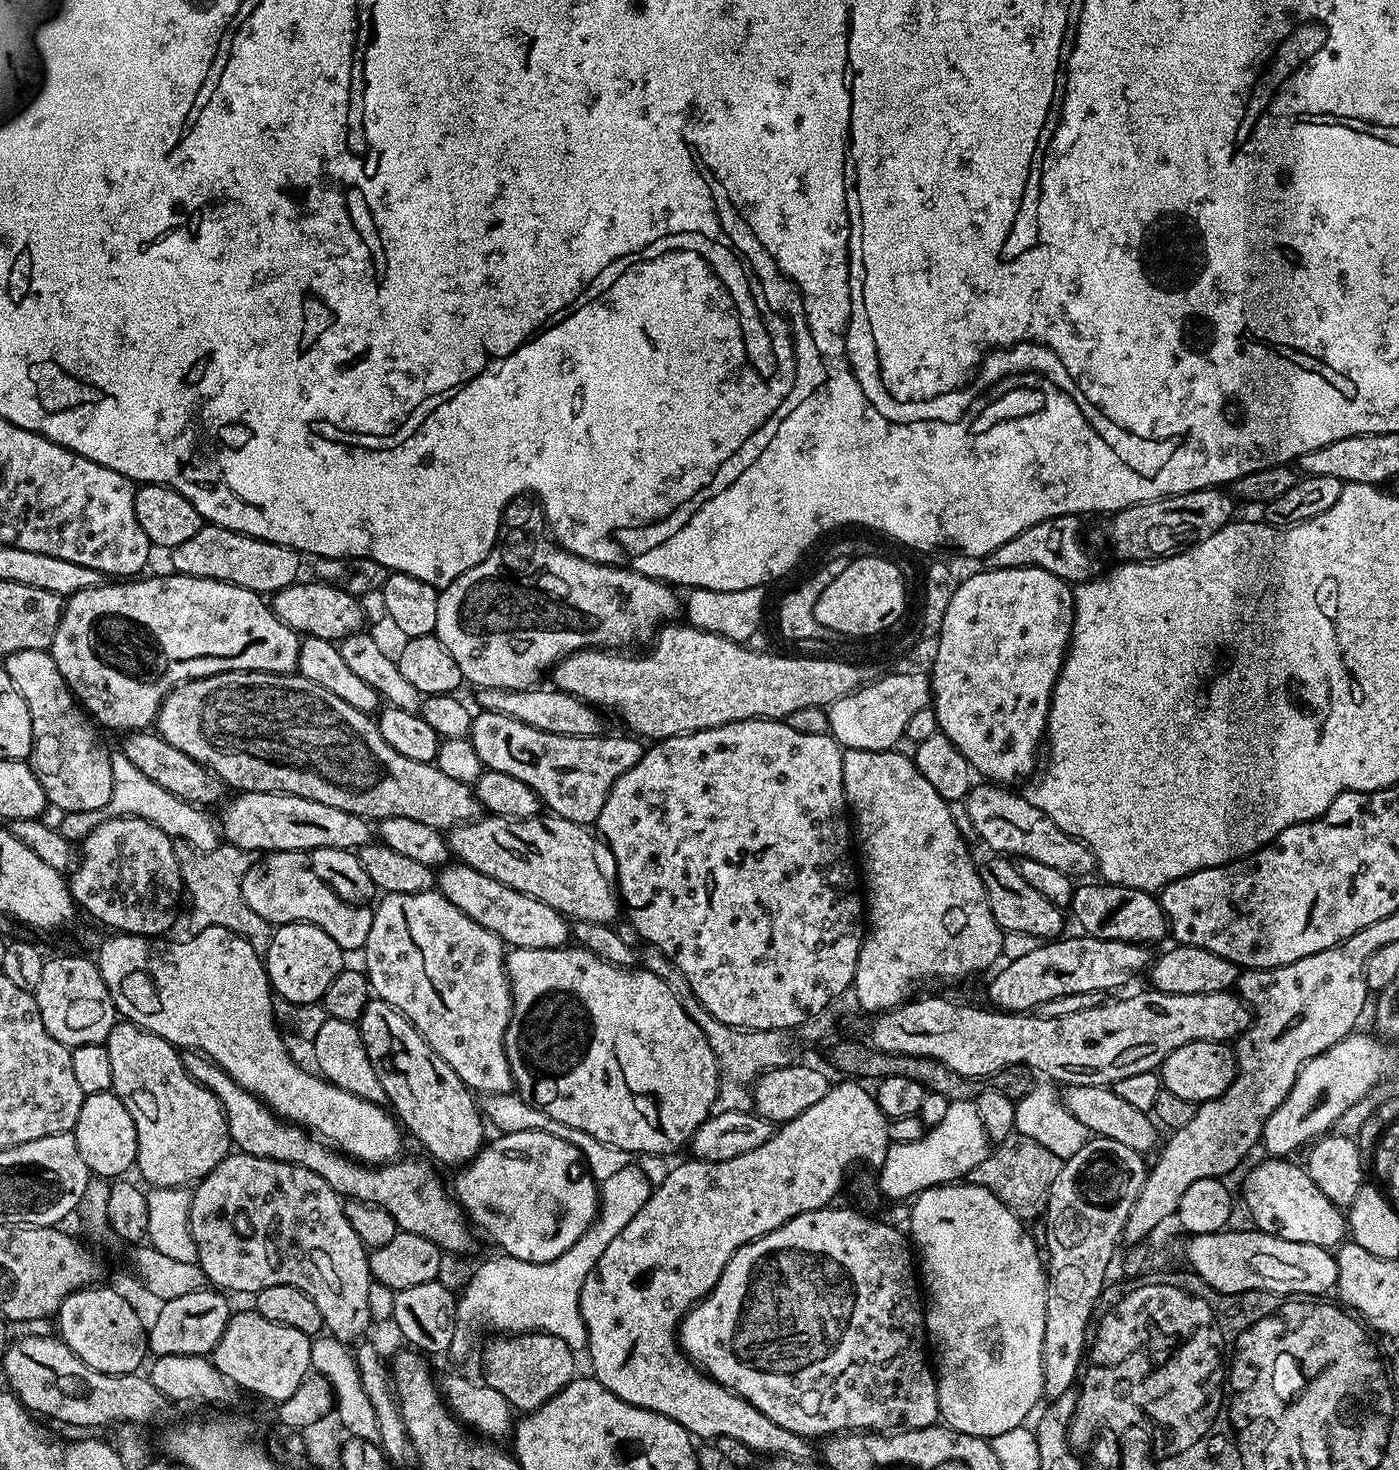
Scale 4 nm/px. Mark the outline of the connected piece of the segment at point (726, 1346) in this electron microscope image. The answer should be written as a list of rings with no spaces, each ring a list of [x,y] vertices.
[[[829,1206],[813,1212],[798,1214],[793,1220],[787,1220],[778,1230],[770,1230],[762,1238],[742,1246],[726,1262],[722,1278],[708,1296],[694,1305],[678,1325],[678,1343],[687,1359],[691,1360],[701,1372],[707,1372],[723,1388],[729,1388],[738,1394],[750,1406],[762,1410],[770,1422],[790,1430],[805,1438],[820,1436],[827,1438],[837,1432],[878,1432],[887,1434],[893,1430],[906,1428],[930,1428],[940,1420],[936,1373],[930,1363],[930,1348],[926,1343],[924,1330],[925,1301],[922,1288],[918,1283],[918,1268],[912,1265],[914,1252],[909,1241],[896,1228],[883,1224],[880,1220],[871,1220],[860,1212],[851,1212],[848,1208]]]

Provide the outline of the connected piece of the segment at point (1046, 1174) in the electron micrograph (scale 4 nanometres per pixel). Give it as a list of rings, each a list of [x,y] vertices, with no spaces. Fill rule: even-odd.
[[[1015,1132],[995,1145],[981,1165],[976,1166],[966,1178],[969,1183],[990,1189],[1021,1221],[1029,1222],[1047,1211],[1050,1188],[1061,1173],[1062,1164],[1063,1159],[1056,1154],[1032,1138]]]

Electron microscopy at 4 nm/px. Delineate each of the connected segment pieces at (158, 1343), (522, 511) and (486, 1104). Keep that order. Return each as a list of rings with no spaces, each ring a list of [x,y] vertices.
[[[205,1286],[191,1292],[190,1294],[182,1294],[182,1298],[170,1298],[163,1301],[159,1305],[160,1309],[156,1312],[152,1324],[147,1329],[148,1352],[153,1357],[164,1355],[190,1355],[207,1357],[214,1350],[214,1346],[218,1346],[218,1338],[222,1338],[222,1330],[226,1330],[228,1318],[230,1315],[230,1307],[228,1308],[229,1297],[223,1291],[213,1290],[211,1287]]]
[[[517,498],[511,500],[504,509],[503,528],[498,537],[499,543],[493,548],[492,553],[478,566],[466,570],[454,582],[450,582],[440,592],[438,598],[438,622],[436,623],[435,635],[450,650],[450,658],[458,662],[458,670],[462,670],[465,681],[470,685],[476,684],[477,689],[482,688],[505,688],[506,690],[522,690],[523,688],[535,688],[545,679],[546,673],[553,666],[560,663],[564,657],[572,652],[582,652],[586,648],[598,648],[601,650],[620,650],[625,646],[623,644],[636,644],[639,640],[651,641],[657,635],[661,626],[675,621],[682,612],[681,597],[676,597],[677,589],[673,585],[655,580],[649,576],[643,576],[637,572],[632,572],[628,568],[614,568],[610,564],[599,564],[593,560],[587,560],[581,556],[576,556],[572,552],[567,552],[565,548],[560,547],[555,540],[551,539],[546,531],[546,521],[544,519],[544,510],[539,503],[532,502],[527,504],[527,499]]]
[[[515,1091],[484,1096],[482,1112],[487,1123],[491,1127],[493,1124],[497,1128],[495,1130],[497,1133],[534,1130],[542,1134],[550,1134],[554,1138],[562,1138],[562,1142],[570,1142],[570,1146],[574,1146],[580,1151],[580,1156],[588,1171],[592,1173],[592,1179],[597,1182],[610,1178],[617,1170],[622,1170],[630,1163],[630,1153],[626,1150],[622,1150],[618,1146],[610,1146],[606,1142],[598,1142],[598,1138],[592,1137],[591,1134],[586,1134],[582,1130],[574,1130],[574,1126],[566,1126],[563,1122],[557,1122],[556,1119],[550,1118],[550,1114],[542,1114],[542,1110],[530,1106],[522,1097],[517,1096]]]

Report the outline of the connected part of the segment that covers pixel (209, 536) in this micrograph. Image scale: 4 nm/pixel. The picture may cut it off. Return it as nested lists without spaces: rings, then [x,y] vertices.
[[[205,523],[198,530],[198,534],[194,534],[194,538],[182,542],[182,546],[171,548],[170,556],[172,556],[173,573],[194,578],[221,580],[261,594],[271,594],[289,588],[301,579],[302,556],[296,549],[259,540],[217,524]]]

